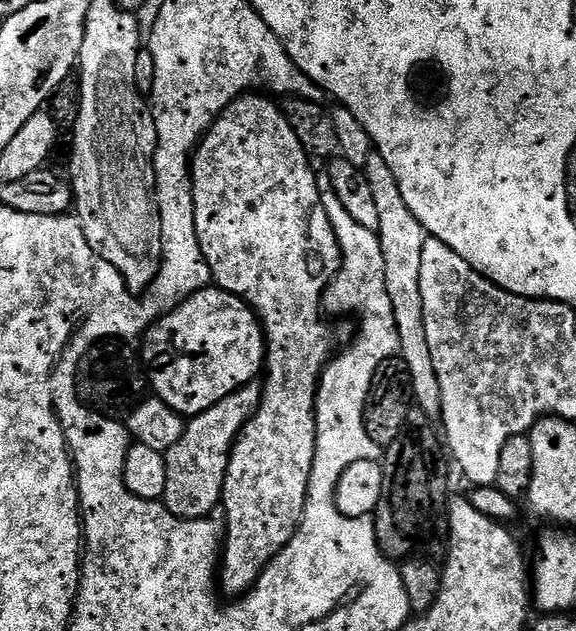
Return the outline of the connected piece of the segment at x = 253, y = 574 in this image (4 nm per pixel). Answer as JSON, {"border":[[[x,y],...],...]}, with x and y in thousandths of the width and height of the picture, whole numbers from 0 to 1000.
{"border":[[[429,147],[406,158],[384,185],[365,200],[363,208],[351,216],[335,247],[333,276],[337,281],[337,349],[340,350],[340,376],[347,382],[347,395],[354,401],[358,417],[365,423],[370,447],[387,461],[417,471],[448,502],[455,523],[462,532],[462,574],[458,577],[458,605],[455,607],[455,634],[444,655],[424,674],[424,680],[406,700],[399,713],[396,750],[389,756],[385,777],[384,808],[392,808],[389,821],[389,878],[382,886],[382,937],[387,945],[418,946],[448,926],[455,903],[497,868],[514,845],[524,815],[531,811],[531,783],[535,762],[542,756],[545,726],[549,724],[549,635],[552,634],[552,605],[559,602],[559,588],[582,561],[580,525],[559,507],[563,488],[559,485],[559,464],[575,442],[594,425],[594,396],[583,382],[583,369],[576,363],[576,350],[569,350],[569,338],[559,323],[556,300],[552,298],[552,277],[538,266],[540,247],[521,230],[507,198],[500,198],[495,174],[474,163],[474,155],[455,147]]]}

